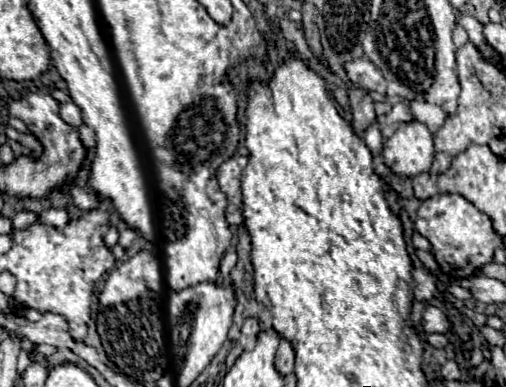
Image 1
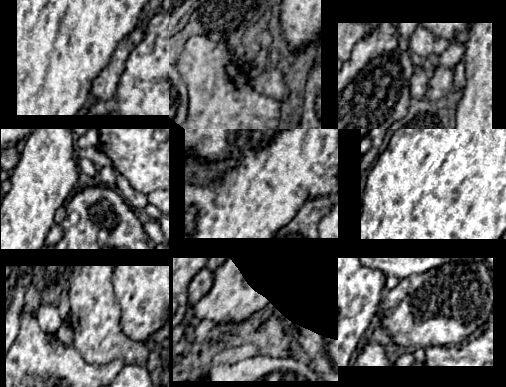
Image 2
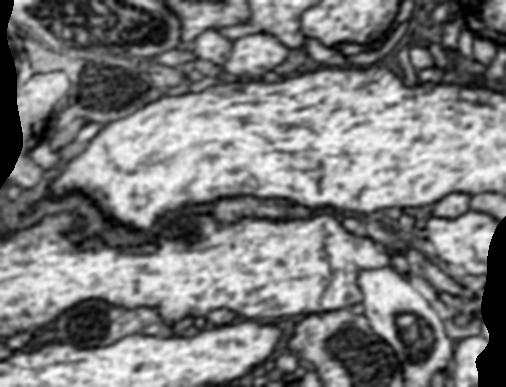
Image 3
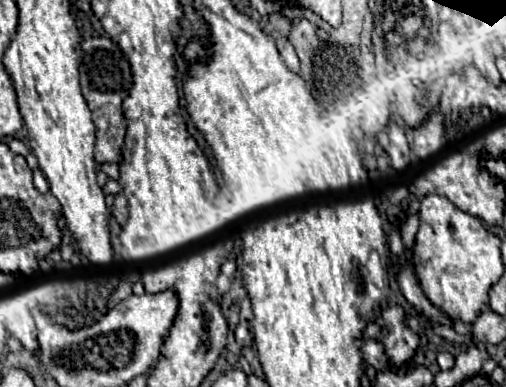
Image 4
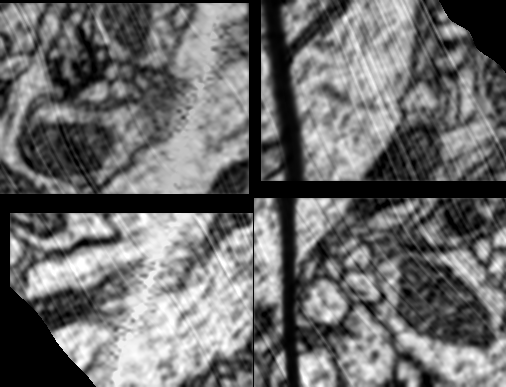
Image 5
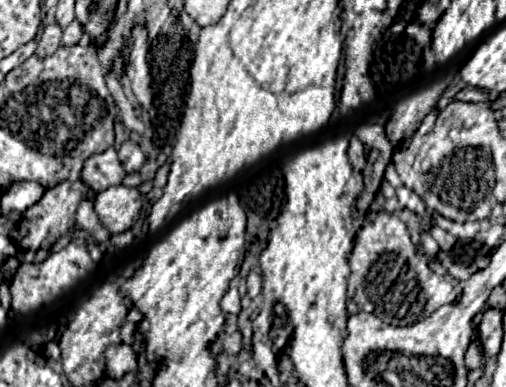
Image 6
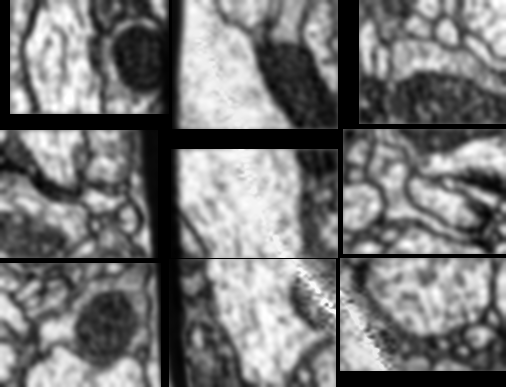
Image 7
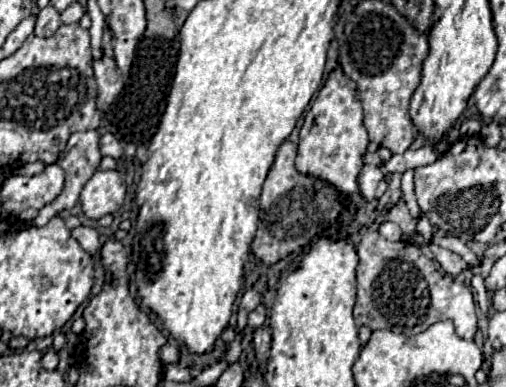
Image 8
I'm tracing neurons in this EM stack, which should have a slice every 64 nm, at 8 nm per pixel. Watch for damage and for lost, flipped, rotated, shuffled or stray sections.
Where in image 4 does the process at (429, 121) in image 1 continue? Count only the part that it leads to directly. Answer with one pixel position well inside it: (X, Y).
(460, 177)

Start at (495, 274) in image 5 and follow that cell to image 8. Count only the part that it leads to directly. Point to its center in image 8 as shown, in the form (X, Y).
(46, 22)

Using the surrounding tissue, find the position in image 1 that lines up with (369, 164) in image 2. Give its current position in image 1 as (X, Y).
(409, 232)

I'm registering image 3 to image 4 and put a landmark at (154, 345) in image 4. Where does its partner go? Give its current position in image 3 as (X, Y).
(413, 302)

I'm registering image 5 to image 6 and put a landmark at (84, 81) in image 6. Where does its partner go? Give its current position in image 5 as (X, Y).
(440, 259)

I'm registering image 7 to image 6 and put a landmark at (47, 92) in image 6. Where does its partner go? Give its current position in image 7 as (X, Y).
(453, 91)

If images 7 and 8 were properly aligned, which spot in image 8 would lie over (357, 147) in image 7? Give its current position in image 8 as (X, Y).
(114, 136)

